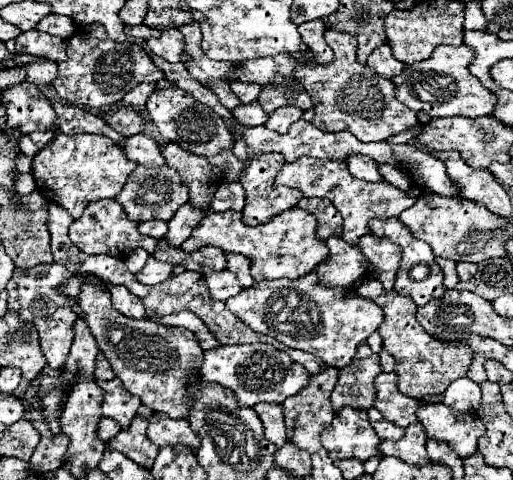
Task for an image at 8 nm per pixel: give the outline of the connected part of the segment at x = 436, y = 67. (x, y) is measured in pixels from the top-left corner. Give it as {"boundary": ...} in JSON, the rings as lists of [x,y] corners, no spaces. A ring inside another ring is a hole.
{"boundary":[[[467,45],[437,47],[429,59],[405,65],[403,71],[391,79],[395,85],[395,97],[401,103],[405,103],[409,109],[427,113],[431,119],[455,117],[455,115],[465,115],[465,117],[491,115],[497,99],[489,93],[489,89],[485,89],[477,81],[477,77],[469,73],[471,59],[473,51]]]}

